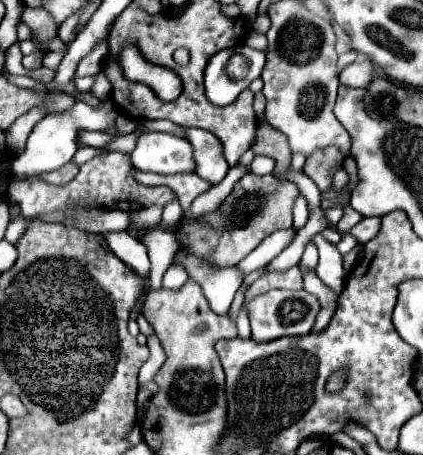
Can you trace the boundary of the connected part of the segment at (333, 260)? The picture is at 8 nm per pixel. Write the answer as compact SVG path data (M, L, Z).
M316 234L312 238L312 242L316 244L316 248L320 252L320 260L316 266L318 278L322 282L326 282L328 286L332 286L332 290L336 290L340 294L344 290L344 282L346 282L346 272L342 268L342 254L322 234Z

